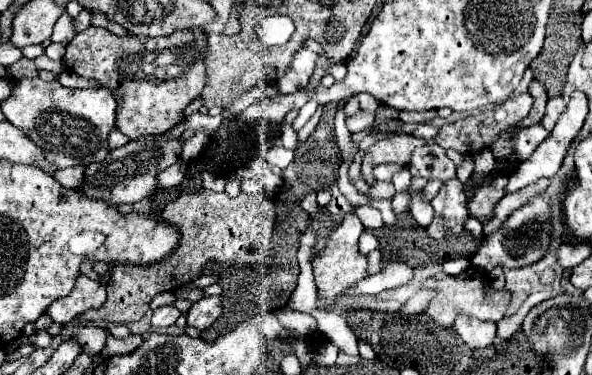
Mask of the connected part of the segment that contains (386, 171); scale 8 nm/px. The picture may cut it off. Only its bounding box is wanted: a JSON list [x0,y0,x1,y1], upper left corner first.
[373,164,407,180]

